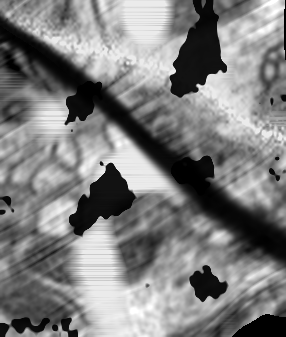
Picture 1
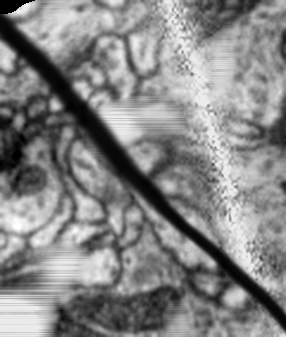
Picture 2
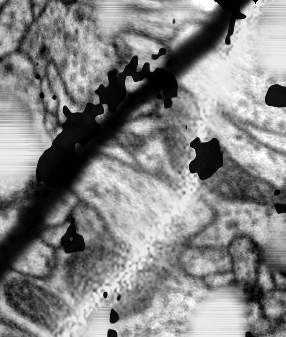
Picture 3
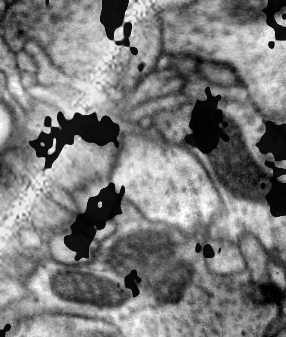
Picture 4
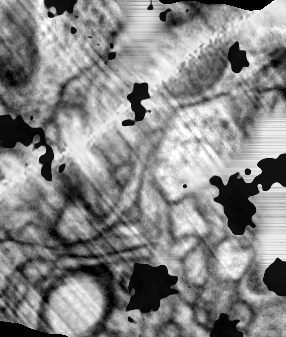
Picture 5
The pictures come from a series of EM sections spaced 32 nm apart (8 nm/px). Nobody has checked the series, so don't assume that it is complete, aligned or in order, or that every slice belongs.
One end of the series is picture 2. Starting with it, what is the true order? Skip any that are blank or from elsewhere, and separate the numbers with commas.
2, 1, 5, 3, 4

